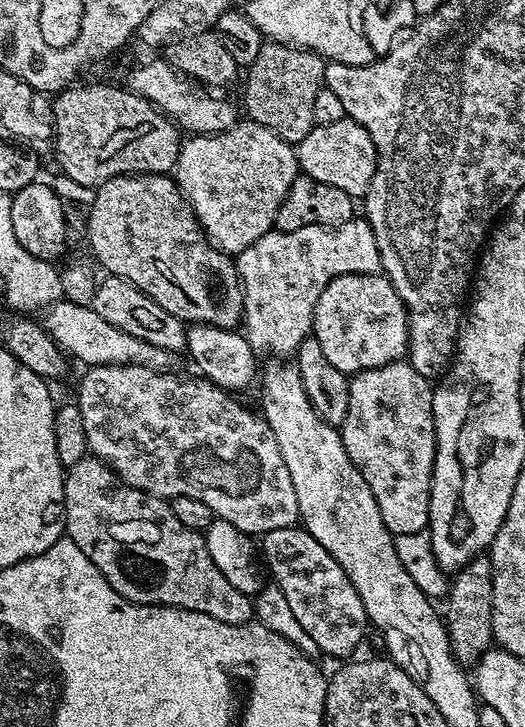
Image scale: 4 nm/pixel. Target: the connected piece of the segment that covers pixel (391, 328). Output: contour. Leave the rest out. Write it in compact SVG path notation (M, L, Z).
M342 274L328 283L318 294L312 319L312 335L326 354L328 361L345 374L365 372L378 366L404 360L409 355L408 310L398 291L383 274Z

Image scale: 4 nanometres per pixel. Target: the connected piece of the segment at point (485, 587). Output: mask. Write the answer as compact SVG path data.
M487 555L476 556L460 571L451 577L450 587L446 597L448 616L446 612L446 627L450 646L456 661L461 666L475 665L483 652L488 651L492 639L492 561Z

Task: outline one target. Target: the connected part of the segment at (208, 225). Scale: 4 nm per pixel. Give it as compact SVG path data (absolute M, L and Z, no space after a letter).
M248 118L224 132L185 139L174 179L209 241L221 252L238 254L276 228L278 210L299 172L295 147Z

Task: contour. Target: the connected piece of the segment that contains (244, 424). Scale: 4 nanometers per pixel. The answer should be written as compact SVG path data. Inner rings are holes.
M94 364L87 369L88 372L80 380L80 398L78 405L85 426L86 442L91 455L104 461L124 479L130 486L142 490L149 497L162 496L171 498L174 496L185 496L194 498L206 506L210 506L213 517L233 522L243 521L243 516L248 515L248 520L256 524L260 516L268 515L268 528L290 528L299 521L298 498L294 494L294 482L290 482L290 470L286 470L286 462L282 462L282 450L278 450L278 442L274 442L274 434L270 426L264 420L263 415L251 412L243 408L235 395L229 394L218 385L212 384L205 378L198 380L187 380L184 376L175 376L172 370L157 370L147 368L141 364Z

